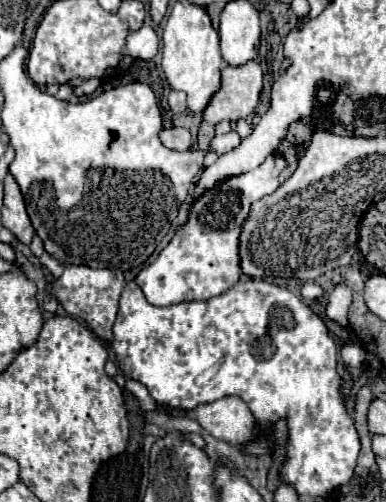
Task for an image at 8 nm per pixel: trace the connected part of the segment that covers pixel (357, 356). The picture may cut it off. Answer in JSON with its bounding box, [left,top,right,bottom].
[340,345,366,369]

